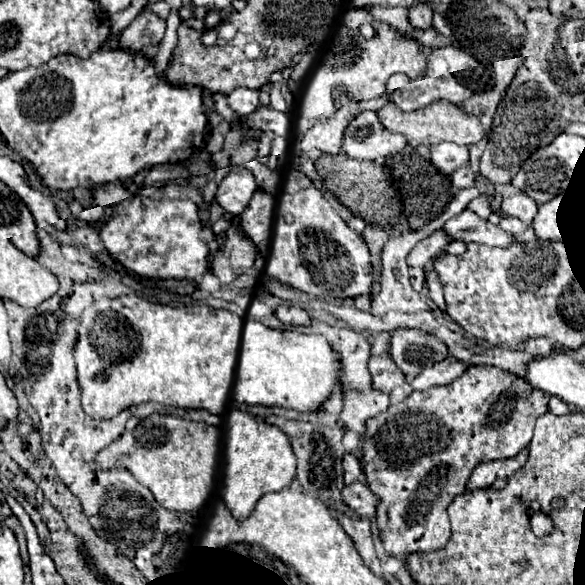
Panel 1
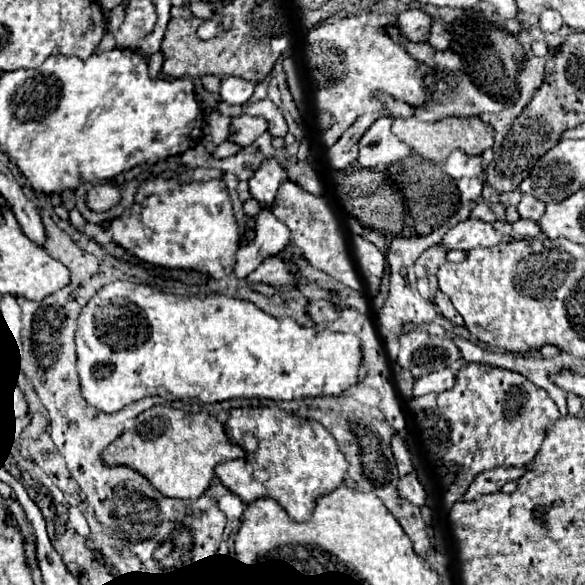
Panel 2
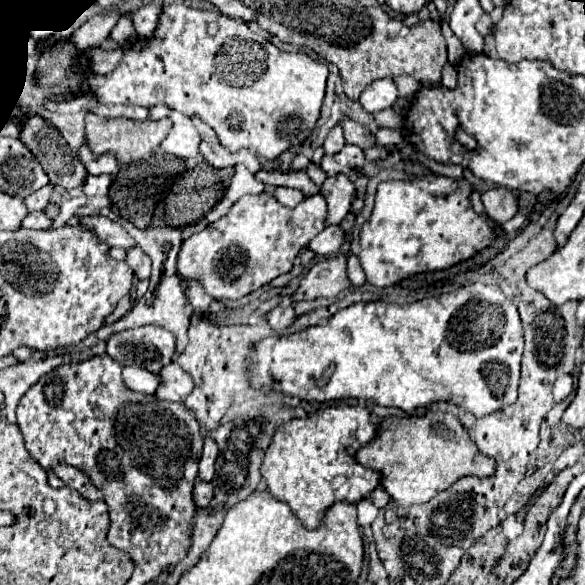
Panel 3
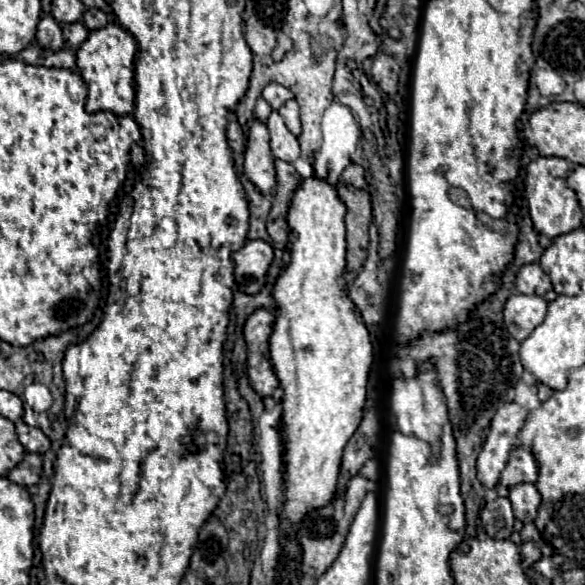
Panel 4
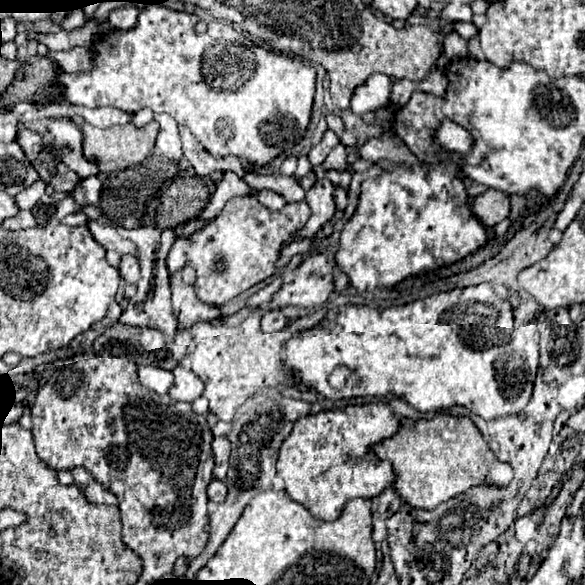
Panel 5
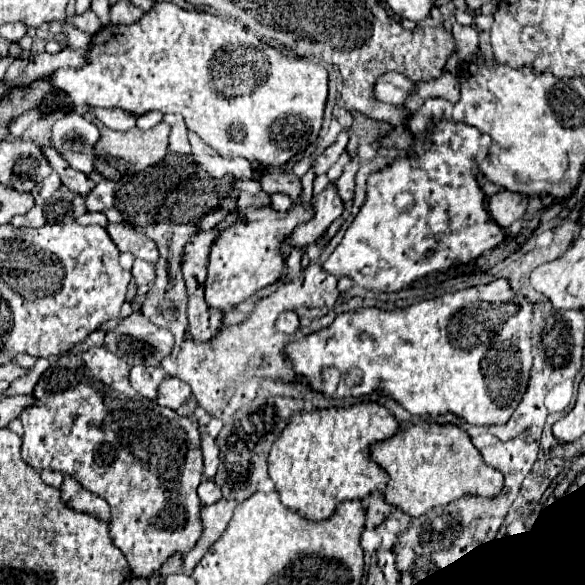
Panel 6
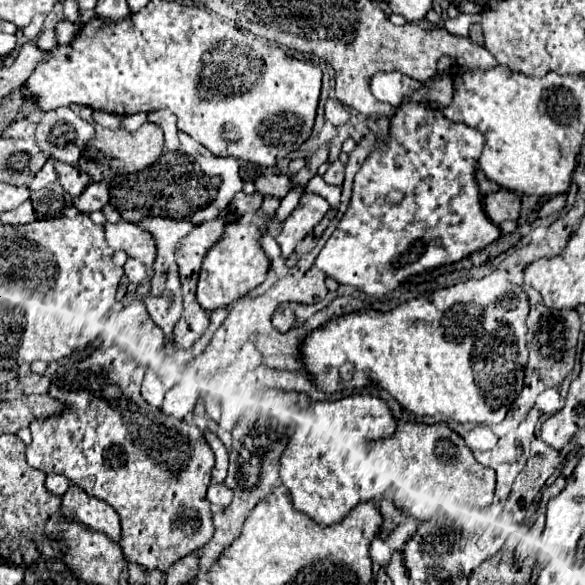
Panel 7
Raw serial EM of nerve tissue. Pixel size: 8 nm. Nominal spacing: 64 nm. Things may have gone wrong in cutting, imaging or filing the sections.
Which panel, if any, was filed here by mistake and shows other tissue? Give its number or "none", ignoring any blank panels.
4

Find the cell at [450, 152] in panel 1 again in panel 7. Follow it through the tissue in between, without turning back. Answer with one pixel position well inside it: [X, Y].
[61, 135]

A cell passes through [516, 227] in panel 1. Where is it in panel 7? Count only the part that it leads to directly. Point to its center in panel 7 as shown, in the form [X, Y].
[20, 216]

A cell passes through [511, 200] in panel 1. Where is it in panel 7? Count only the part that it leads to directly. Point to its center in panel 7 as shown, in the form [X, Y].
[45, 178]

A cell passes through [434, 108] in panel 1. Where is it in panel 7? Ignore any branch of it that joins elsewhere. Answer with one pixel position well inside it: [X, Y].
[113, 152]

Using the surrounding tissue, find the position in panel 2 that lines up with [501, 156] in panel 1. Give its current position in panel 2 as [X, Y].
[511, 160]

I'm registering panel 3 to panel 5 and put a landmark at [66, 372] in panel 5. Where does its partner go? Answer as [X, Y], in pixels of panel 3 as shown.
[54, 373]

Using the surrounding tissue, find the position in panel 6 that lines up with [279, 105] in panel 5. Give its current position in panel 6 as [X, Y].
[291, 104]

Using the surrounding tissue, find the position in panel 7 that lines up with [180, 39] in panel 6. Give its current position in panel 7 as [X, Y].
[172, 35]

